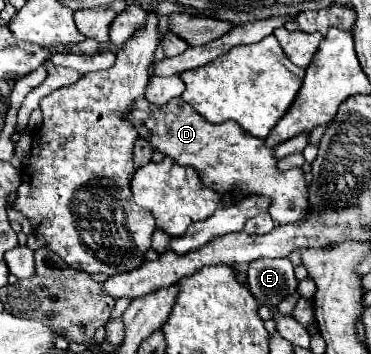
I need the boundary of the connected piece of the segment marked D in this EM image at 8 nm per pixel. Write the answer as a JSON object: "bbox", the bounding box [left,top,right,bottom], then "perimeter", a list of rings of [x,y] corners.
{"bbox":[125,98,307,224],"perimeter":[[[145,98],[135,100],[131,112],[125,116],[139,132],[141,138],[147,140],[147,144],[161,152],[163,156],[173,158],[181,166],[191,166],[197,170],[201,182],[209,188],[213,188],[219,194],[233,192],[233,186],[239,186],[245,194],[265,194],[271,198],[269,214],[277,224],[293,224],[293,220],[301,220],[301,216],[307,214],[307,186],[303,178],[303,170],[293,168],[287,172],[277,172],[275,164],[277,160],[273,158],[273,150],[265,146],[261,138],[249,136],[237,122],[223,122],[223,124],[211,124],[203,116],[199,116],[183,98],[173,98],[165,106],[155,106],[149,104]]]}

